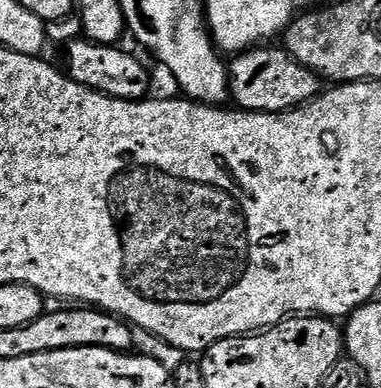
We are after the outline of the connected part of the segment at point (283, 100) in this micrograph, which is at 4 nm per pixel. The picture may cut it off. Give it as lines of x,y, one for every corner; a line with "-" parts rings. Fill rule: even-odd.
257,45
241,51
230,63
230,99
241,111
293,111
321,94
319,75
303,67
279,46
272,46
276,45

